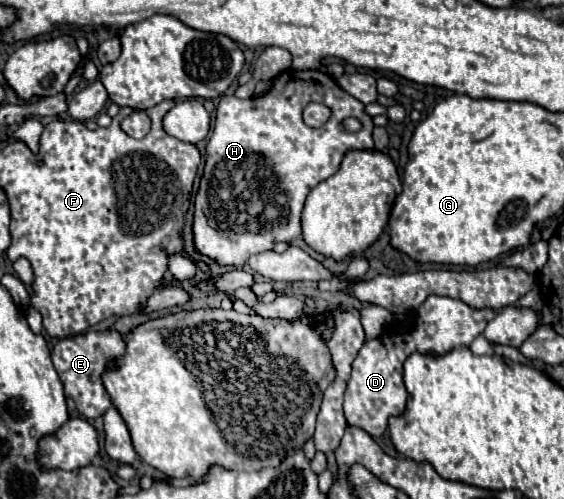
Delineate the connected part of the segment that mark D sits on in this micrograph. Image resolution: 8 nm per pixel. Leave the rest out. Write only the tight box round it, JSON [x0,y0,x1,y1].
[345,295,497,437]

